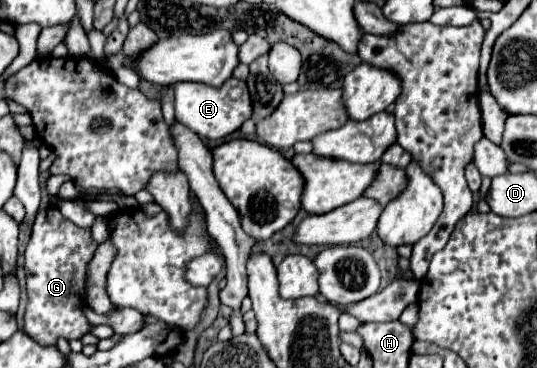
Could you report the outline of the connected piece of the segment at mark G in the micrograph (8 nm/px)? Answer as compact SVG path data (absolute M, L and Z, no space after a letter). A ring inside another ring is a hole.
M44 207L38 211L36 221L32 225L32 235L30 241L26 245L26 253L24 253L24 271L26 271L26 285L28 285L28 307L26 307L26 323L24 323L24 331L40 345L56 345L58 337L64 339L80 339L90 323L88 319L82 315L80 307L84 305L84 297L82 297L82 285L86 279L86 261L90 261L90 257L94 255L96 245L90 239L90 231L88 229L78 229L76 225L70 225L70 221L66 221L60 213L58 207Z

